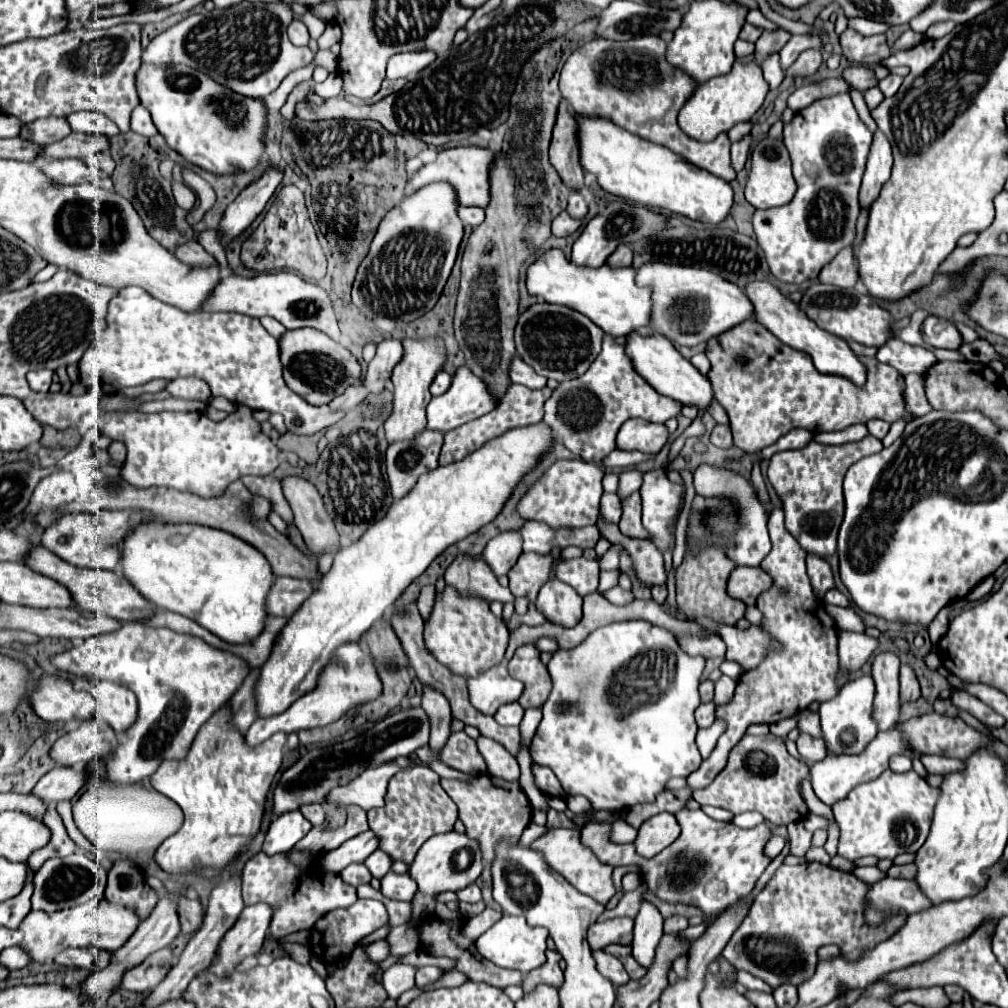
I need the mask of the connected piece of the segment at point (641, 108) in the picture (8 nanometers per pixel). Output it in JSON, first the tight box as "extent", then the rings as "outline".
{"extent":[562,35,736,181],"outline":[[[642,35],[626,43],[612,43],[606,39],[588,41],[570,55],[562,69],[562,97],[582,117],[610,119],[618,127],[642,139],[668,147],[696,167],[706,169],[724,181],[732,181],[736,173],[730,167],[730,141],[726,133],[718,135],[710,143],[700,143],[680,131],[676,117],[680,107],[692,95],[694,83],[666,61],[664,51],[666,43],[662,43],[658,35]]]}

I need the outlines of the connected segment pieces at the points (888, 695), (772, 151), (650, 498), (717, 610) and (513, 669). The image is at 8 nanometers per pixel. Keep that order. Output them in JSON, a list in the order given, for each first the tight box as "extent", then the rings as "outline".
[{"extent":[872,653,900,731],"outline":[[[878,653],[872,663],[872,677],[876,683],[874,721],[878,731],[890,729],[900,719],[900,685],[898,685],[900,659],[896,653]]]},{"extent":[746,137,796,209],"outline":[[[764,137],[752,151],[752,159],[750,159],[752,167],[750,167],[750,175],[746,181],[746,201],[750,205],[754,205],[756,209],[770,209],[770,207],[780,207],[790,203],[790,199],[794,197],[796,191],[796,183],[792,177],[792,163],[788,157],[788,151],[782,143],[782,139],[772,139],[772,137]]]},{"extent":[640,469,686,553],"outline":[[[656,469],[644,473],[640,487],[642,495],[642,525],[650,533],[650,541],[664,553],[674,549],[674,527],[680,513],[680,499],[686,485],[672,483],[666,471]]]},{"extent":[676,547,746,625],"outline":[[[710,547],[706,551],[700,551],[694,557],[686,555],[682,565],[676,571],[676,603],[678,603],[678,607],[688,617],[708,615],[720,623],[734,625],[738,619],[742,619],[746,605],[742,601],[726,595],[726,579],[732,569],[734,569],[734,563],[724,555],[724,551],[720,547]]]},{"extent":[508,645,550,709],"outline":[[[526,645],[520,647],[508,663],[510,673],[526,685],[522,697],[518,699],[524,709],[542,705],[550,693],[550,675],[546,673],[538,655],[540,653],[534,649],[534,645]]]}]

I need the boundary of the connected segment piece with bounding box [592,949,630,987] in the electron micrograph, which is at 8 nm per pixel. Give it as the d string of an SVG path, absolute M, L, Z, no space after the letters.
M600 949L592 951L592 955L594 955L594 959L596 959L598 971L602 971L602 975L606 975L616 987L626 985L626 983L630 981L630 975L626 973L624 965L622 965L614 955L608 955L608 953L600 951Z

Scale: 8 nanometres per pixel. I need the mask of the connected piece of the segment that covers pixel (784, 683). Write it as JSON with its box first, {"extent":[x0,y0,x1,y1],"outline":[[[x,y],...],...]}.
{"extent":[620,507,842,829],"outline":[[[774,507],[770,511],[768,531],[772,539],[772,551],[764,557],[760,567],[772,577],[772,587],[758,597],[756,607],[762,613],[760,627],[768,635],[772,635],[776,643],[780,643],[780,649],[768,651],[764,661],[756,669],[742,673],[734,697],[724,705],[716,705],[716,719],[722,719],[726,723],[726,731],[718,737],[718,743],[710,753],[710,757],[704,759],[702,765],[688,775],[686,779],[688,785],[678,791],[664,791],[662,795],[658,795],[654,803],[644,803],[622,811],[620,817],[636,829],[652,815],[658,815],[662,811],[676,813],[684,809],[686,803],[692,799],[692,793],[696,789],[710,785],[712,779],[724,769],[730,749],[742,739],[742,735],[750,725],[754,723],[772,725],[786,717],[794,717],[804,709],[808,709],[810,703],[830,701],[840,691],[836,681],[836,677],[842,673],[838,659],[838,629],[834,619],[826,613],[824,603],[812,591],[804,563],[806,551],[800,547],[794,535],[786,531],[782,507]]]}

